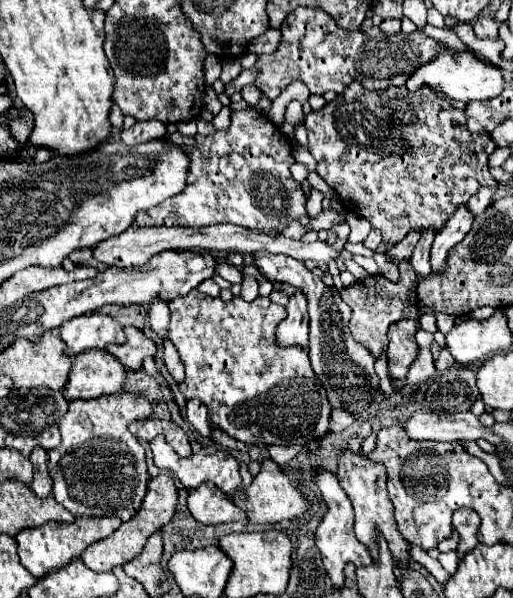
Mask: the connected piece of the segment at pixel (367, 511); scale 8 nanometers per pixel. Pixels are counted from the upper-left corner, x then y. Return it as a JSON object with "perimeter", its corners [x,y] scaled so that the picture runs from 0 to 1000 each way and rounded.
{"perimeter":[[[673,751],[661,761],[657,798],[661,798],[661,808],[665,808],[669,821],[680,828],[680,834],[688,841],[688,851],[692,851],[688,885],[692,885],[696,901],[719,915],[719,925],[731,935],[735,931],[735,895],[731,895],[731,888],[743,888],[750,895],[754,908],[758,908],[766,935],[774,941],[789,945],[793,931],[797,931],[797,925],[793,925],[793,905],[774,888],[774,878],[770,878],[770,868],[766,868],[766,844],[762,844],[762,838],[754,831],[754,814],[750,814],[754,791],[750,791],[747,778],[739,778],[731,771],[719,771],[704,758],[688,758],[688,754]]]}

